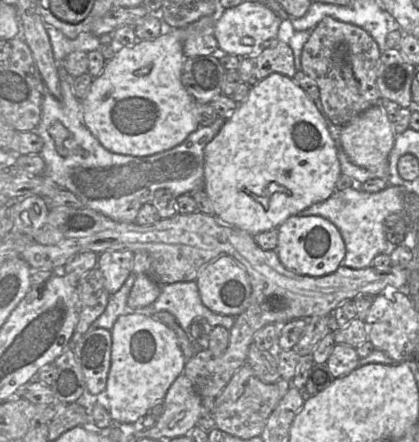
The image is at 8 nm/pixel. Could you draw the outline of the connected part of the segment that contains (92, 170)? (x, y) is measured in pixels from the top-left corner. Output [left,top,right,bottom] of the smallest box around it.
[34,24,226,222]

